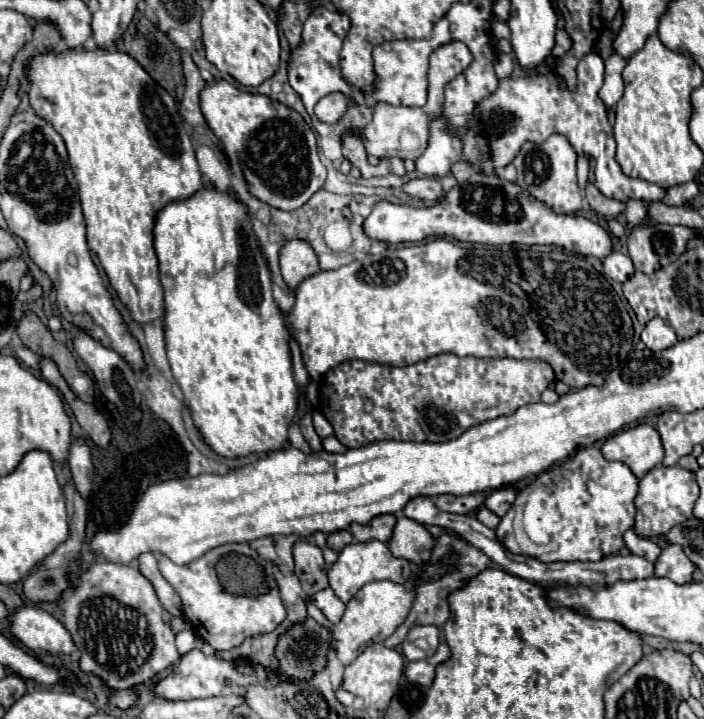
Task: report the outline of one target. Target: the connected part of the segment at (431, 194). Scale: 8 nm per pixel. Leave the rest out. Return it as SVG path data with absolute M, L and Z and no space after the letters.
M416 177L406 181L402 185L402 191L424 201L436 201L442 195L442 185L438 183L438 179L432 179L432 177L422 177L422 179Z

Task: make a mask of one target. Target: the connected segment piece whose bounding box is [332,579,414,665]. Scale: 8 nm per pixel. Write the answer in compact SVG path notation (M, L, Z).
M374 581L364 585L354 599L346 605L346 611L342 615L342 621L332 627L332 641L334 641L334 653L342 661L342 665L350 665L362 649L366 649L372 643L384 643L408 617L410 607L414 599L414 581L406 581L402 585L392 581Z

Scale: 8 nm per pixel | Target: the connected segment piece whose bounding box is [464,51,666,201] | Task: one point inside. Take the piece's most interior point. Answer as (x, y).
(531, 108)

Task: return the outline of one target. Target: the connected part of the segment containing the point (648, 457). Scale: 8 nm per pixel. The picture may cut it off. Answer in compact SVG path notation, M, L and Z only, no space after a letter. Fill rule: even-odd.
M648 423L622 429L616 435L608 437L602 445L602 453L608 461L626 463L638 477L644 477L664 459L662 439L658 431Z

